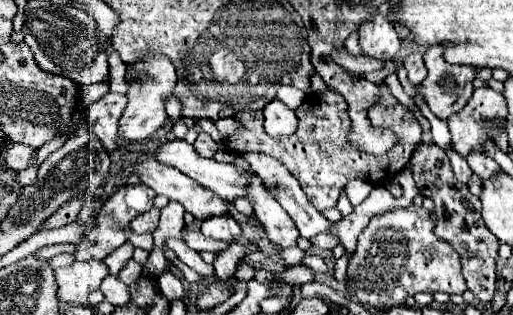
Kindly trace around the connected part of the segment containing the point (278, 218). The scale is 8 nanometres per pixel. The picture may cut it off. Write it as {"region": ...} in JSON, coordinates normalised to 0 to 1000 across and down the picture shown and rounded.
{"region":[[[493,571],[493,648],[497,648],[497,679],[509,717],[517,724],[524,762],[548,787],[567,787],[579,781],[583,730],[575,705],[563,692],[563,679],[548,660],[548,648],[536,629],[524,629],[524,616],[513,603],[505,571]]]}

